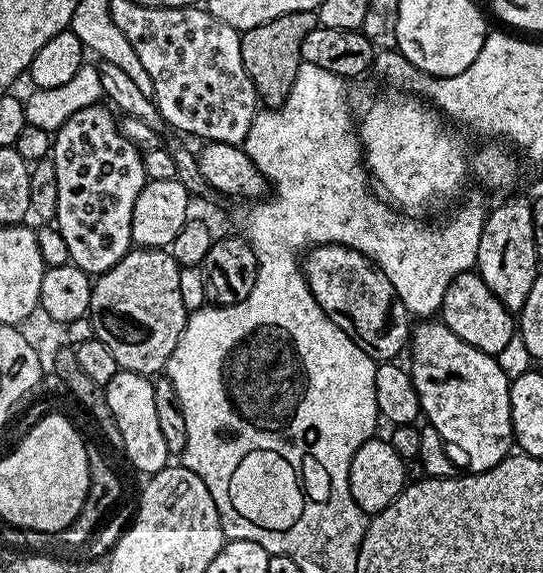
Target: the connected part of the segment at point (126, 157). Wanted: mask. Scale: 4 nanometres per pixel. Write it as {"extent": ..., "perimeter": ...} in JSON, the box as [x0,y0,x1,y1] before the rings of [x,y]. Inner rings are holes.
{"extent":[49,105,149,277],"perimeter":[[[96,105],[73,113],[59,131],[54,132],[49,158],[57,173],[57,210],[53,220],[59,228],[61,237],[65,237],[65,249],[69,249],[69,260],[92,277],[105,274],[121,257],[132,250],[131,222],[133,205],[141,189],[149,182],[143,164],[144,152],[132,145],[122,133],[116,116],[106,106]]]}

